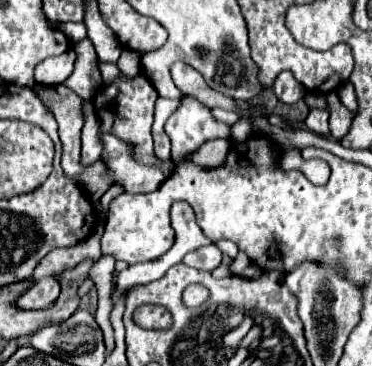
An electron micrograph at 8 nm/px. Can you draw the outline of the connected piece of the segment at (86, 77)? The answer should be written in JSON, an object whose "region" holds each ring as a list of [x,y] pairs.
{"region":[[[83,39],[73,45],[77,53],[75,69],[71,77],[63,83],[65,87],[73,89],[83,100],[91,100],[95,90],[101,85],[101,73],[97,63],[95,47],[89,39]]]}

